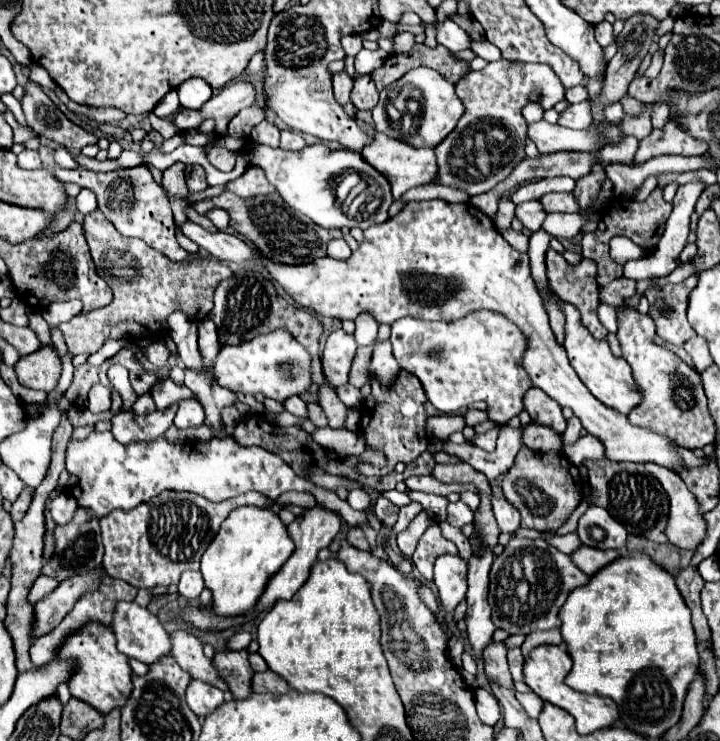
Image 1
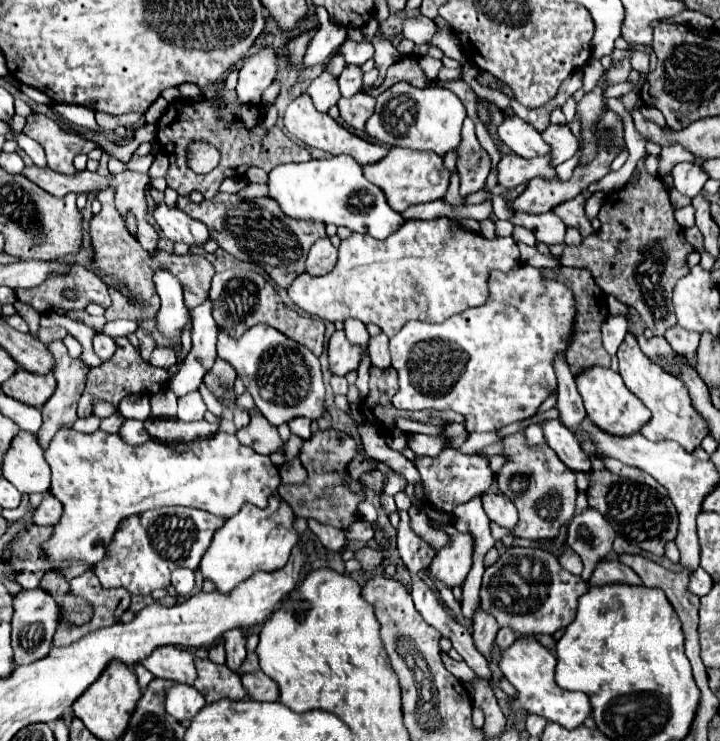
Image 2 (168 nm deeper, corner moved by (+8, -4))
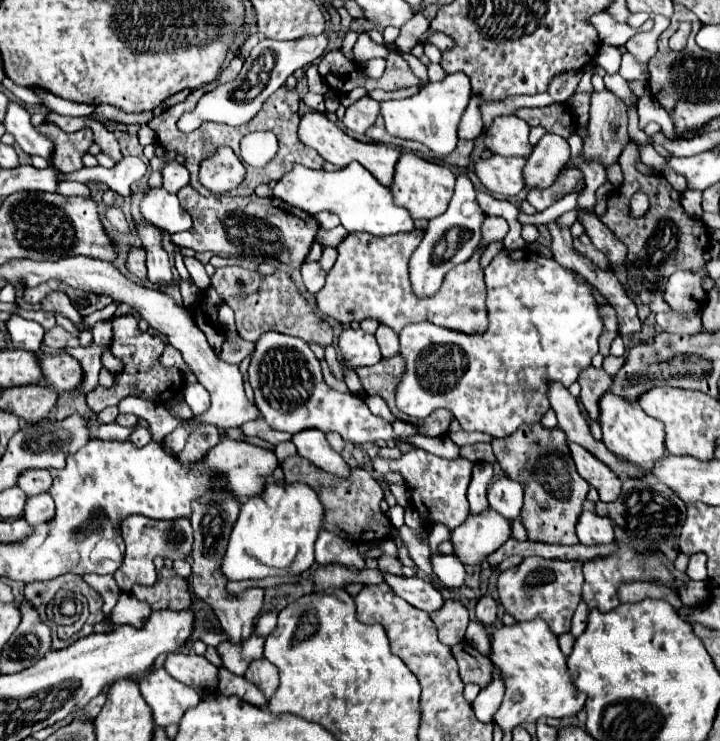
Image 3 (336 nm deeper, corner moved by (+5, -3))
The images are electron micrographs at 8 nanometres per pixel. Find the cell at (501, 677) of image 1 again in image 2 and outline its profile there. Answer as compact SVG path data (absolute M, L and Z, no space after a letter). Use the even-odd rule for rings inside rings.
M477 610L477 614L473 616L473 642L475 648L487 658L487 662L491 662L491 652L493 652L493 640L497 636L497 622L493 620L493 616L489 616L483 610Z

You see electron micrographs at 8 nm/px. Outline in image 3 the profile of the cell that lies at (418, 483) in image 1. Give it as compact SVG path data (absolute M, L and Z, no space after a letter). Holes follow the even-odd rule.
M504 477L490 485L488 503L506 519L516 519L522 509L522 485Z

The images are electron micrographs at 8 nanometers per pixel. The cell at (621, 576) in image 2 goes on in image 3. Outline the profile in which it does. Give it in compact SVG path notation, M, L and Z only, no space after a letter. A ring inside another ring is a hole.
M624 583L620 587L620 601L622 603L638 603L644 599L664 599L668 601L674 609L682 609L682 601L678 593L674 593L670 587L658 587L654 583Z

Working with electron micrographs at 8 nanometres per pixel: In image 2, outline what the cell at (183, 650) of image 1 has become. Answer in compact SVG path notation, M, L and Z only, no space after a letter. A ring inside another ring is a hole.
M195 658L195 668L197 668L195 688L205 696L209 704L223 698L229 698L229 700L245 698L241 678L233 674L227 666L213 664L211 660Z

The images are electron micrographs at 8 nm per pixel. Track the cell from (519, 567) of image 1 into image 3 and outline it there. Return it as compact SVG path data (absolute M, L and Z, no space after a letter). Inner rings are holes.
M526 557L522 565L506 569L498 577L498 595L500 603L516 621L544 619L556 635L570 631L572 615L580 603L580 593L584 585L582 563L580 561L560 561L560 559L542 559Z

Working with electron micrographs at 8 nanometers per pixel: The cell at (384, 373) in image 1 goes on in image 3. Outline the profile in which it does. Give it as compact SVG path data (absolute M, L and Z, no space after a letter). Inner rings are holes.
M380 325L378 327L376 339L378 339L378 345L382 349L382 357L384 359L390 359L392 355L398 353L398 335L388 325Z

